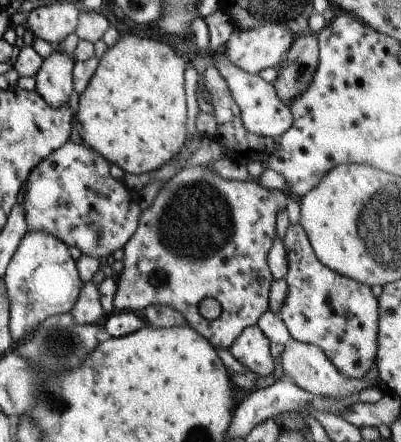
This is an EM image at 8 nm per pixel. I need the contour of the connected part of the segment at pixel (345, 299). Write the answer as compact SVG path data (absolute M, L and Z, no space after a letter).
M298 223L288 225L283 238L287 294L278 315L290 338L319 347L342 377L360 380L375 361L377 350L377 298L367 285L338 275L324 267L313 254Z

